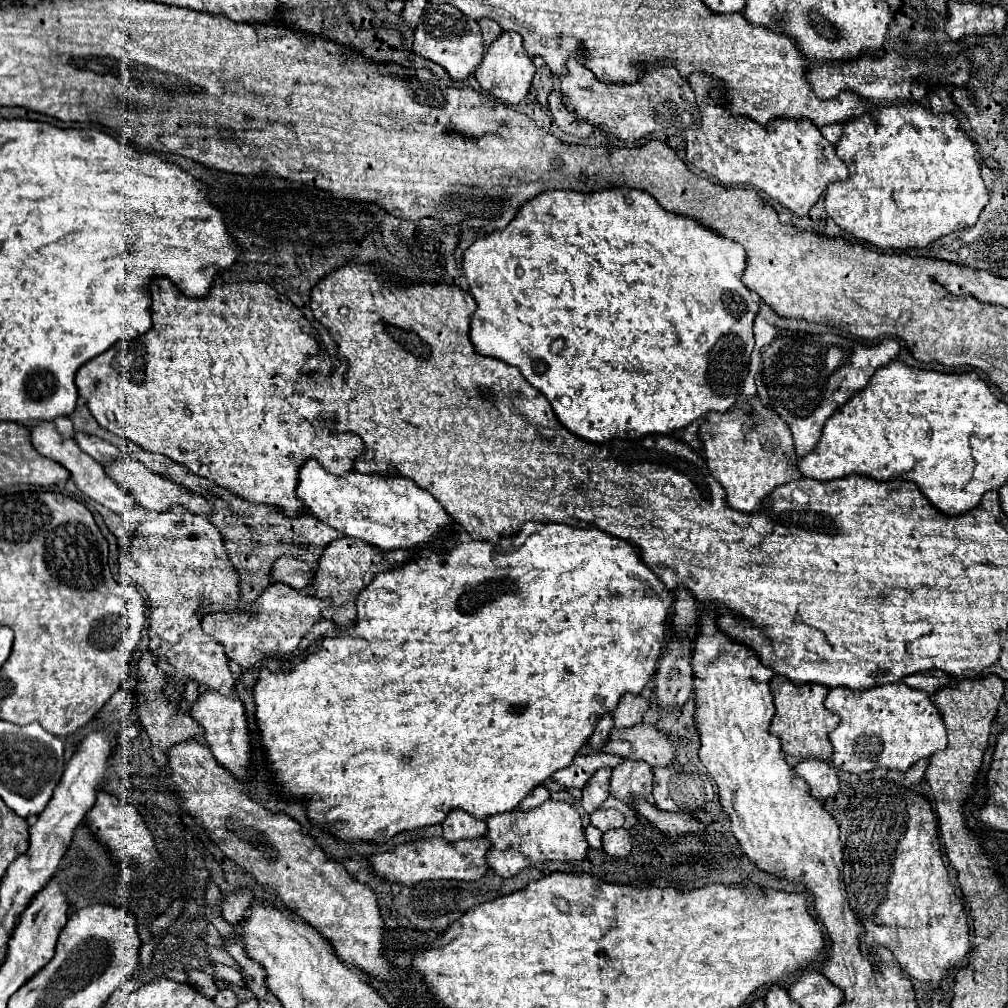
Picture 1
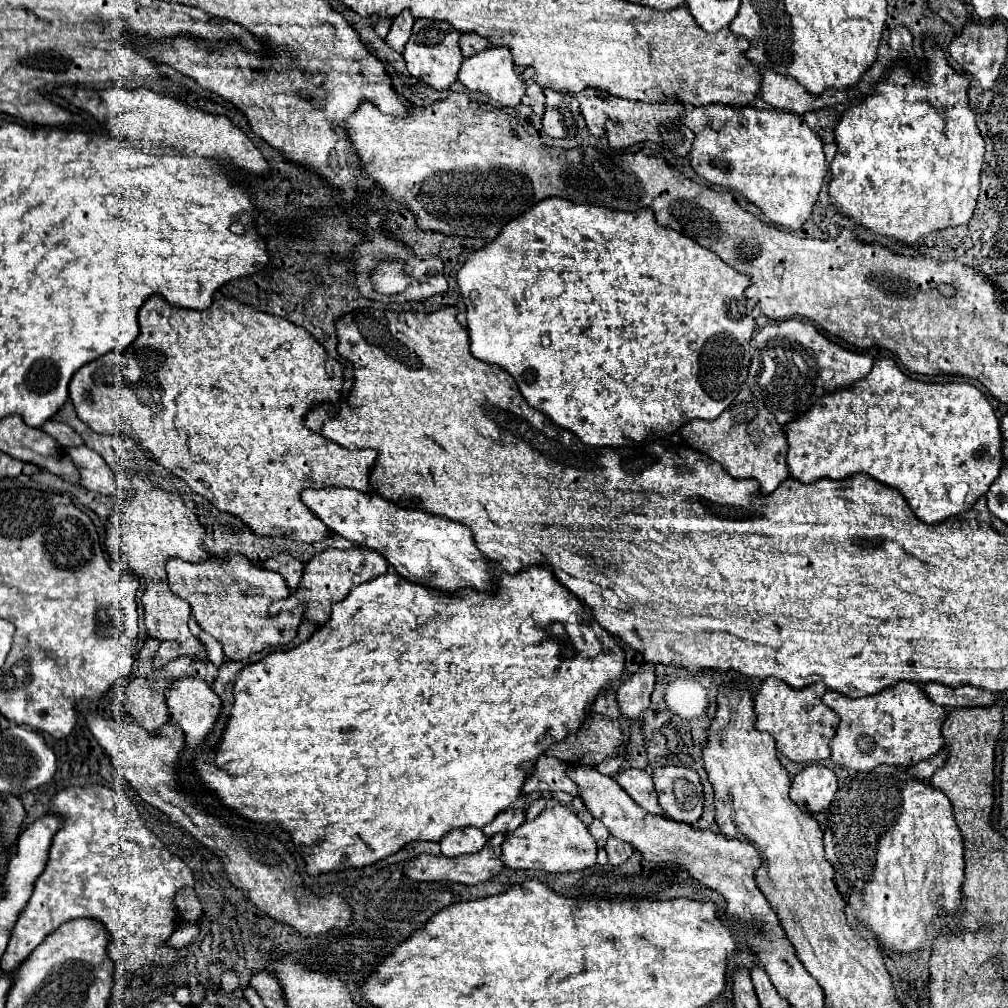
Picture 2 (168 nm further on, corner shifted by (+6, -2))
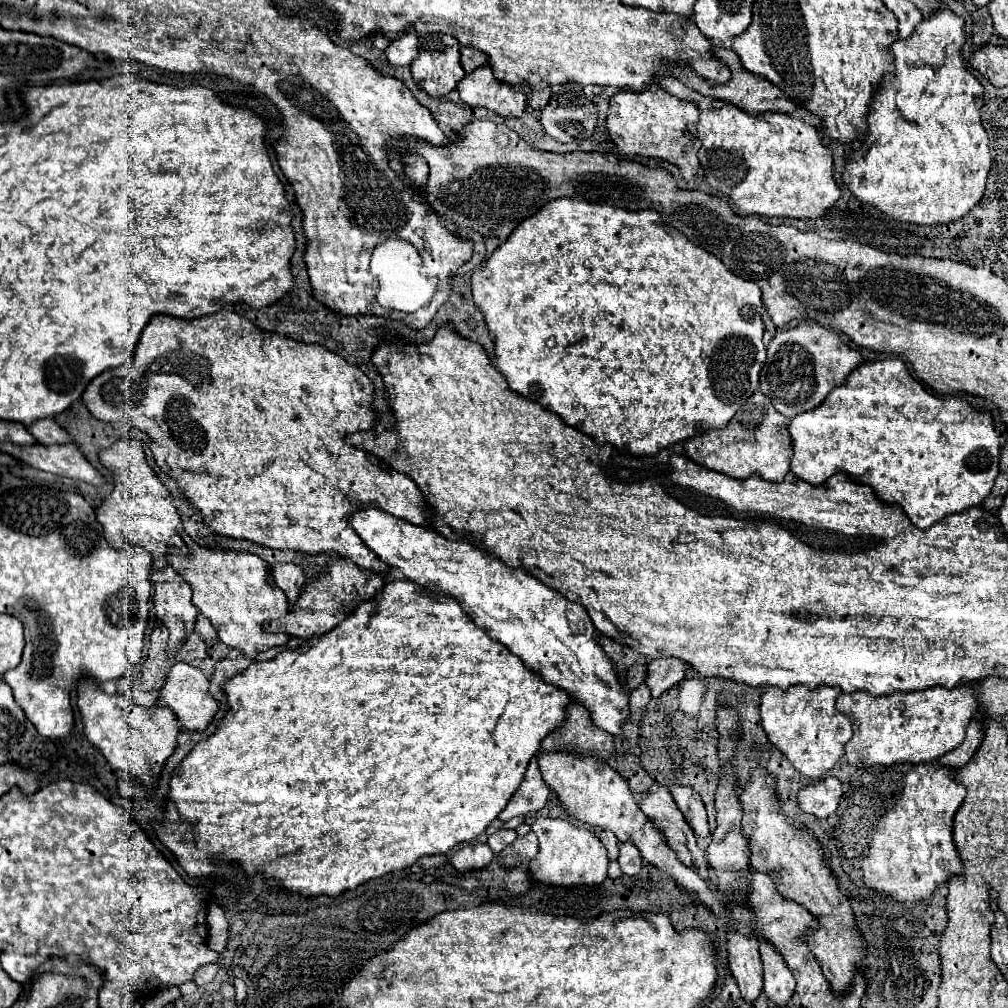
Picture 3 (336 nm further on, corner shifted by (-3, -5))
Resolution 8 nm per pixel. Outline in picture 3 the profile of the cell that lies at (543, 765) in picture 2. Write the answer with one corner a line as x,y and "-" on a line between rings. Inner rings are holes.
537,757
531,759
529,769
525,773
523,783
519,785
519,789
515,791
515,795
511,797
509,805
501,811
499,819
501,821
509,821
517,815
531,815
539,809
545,807
547,795
551,795
551,787
547,787
547,783
541,777
541,769
537,765

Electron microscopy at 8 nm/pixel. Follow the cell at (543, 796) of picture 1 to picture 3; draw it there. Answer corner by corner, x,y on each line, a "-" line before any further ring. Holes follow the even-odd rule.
501,827
501,829
495,831
493,835
489,835
487,843
489,843
489,847
491,847
495,853
499,853
505,845
513,843
515,839
517,839
517,831
515,831
515,829
505,829
505,827

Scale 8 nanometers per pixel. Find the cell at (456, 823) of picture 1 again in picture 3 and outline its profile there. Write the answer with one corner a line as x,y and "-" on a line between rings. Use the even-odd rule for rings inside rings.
475,843
475,845
465,845
457,849
451,857
451,865
457,871
473,871
489,865
493,859
493,851
487,843

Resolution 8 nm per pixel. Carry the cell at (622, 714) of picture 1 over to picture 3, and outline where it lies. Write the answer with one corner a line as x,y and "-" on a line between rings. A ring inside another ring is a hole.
655,659
647,665
645,685
651,691
651,697
657,699
661,693
677,685
687,673
687,665
679,659

